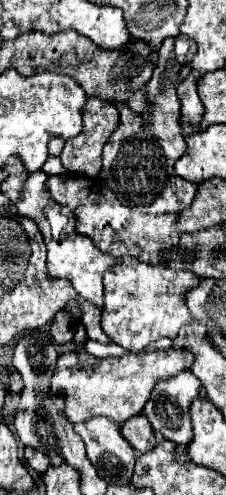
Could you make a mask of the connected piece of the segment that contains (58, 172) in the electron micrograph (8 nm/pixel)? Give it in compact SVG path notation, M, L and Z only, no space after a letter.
M49 156L49 160L45 162L45 166L43 166L43 170L49 174L49 176L67 176L69 172L65 170L65 166L61 164L61 160L59 158L53 158L53 156Z

